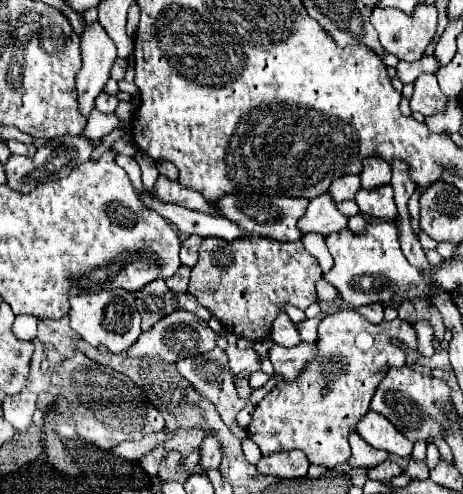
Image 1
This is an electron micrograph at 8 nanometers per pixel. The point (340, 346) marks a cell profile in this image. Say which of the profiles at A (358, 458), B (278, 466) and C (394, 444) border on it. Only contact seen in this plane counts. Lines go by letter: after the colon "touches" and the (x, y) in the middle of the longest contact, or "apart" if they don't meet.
A: touches (349, 444)
B: touches (291, 450)
C: touches (359, 420)

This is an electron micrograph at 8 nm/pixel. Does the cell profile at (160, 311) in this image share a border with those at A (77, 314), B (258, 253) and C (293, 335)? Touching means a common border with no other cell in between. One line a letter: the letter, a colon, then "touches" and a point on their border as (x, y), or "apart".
A: touches (137, 311)
B: touches (199, 302)
C: apart

